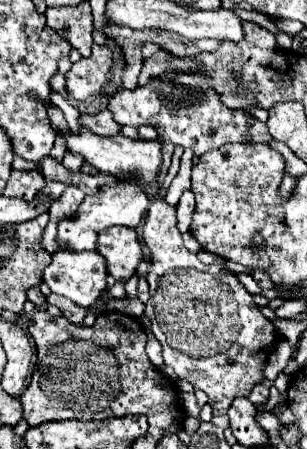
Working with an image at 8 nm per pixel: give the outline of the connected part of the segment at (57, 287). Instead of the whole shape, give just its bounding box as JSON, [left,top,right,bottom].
[43,250,105,306]

